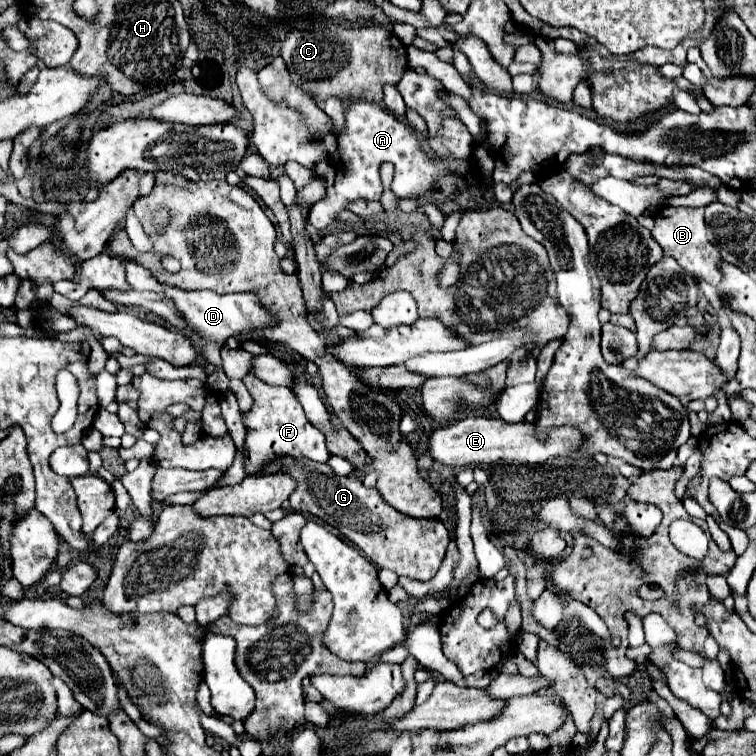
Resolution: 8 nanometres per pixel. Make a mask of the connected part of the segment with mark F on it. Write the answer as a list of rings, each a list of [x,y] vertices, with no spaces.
[[[245,375],[243,383],[253,397],[251,409],[247,413],[243,413],[243,425],[247,429],[245,447],[243,447],[245,475],[259,473],[267,463],[271,463],[283,455],[291,455],[295,459],[307,457],[317,463],[327,463],[329,451],[325,447],[325,437],[319,435],[319,431],[315,431],[315,427],[311,427],[311,423],[307,421],[307,417],[303,413],[301,403],[295,399],[293,391],[289,391],[287,387],[271,387],[253,375]]]

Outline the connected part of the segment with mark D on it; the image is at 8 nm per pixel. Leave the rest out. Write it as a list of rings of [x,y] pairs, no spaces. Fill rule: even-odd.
[[[163,285],[163,289],[165,289],[165,295],[175,301],[177,309],[183,313],[185,321],[193,329],[193,339],[199,345],[201,355],[217,367],[221,365],[219,349],[231,335],[239,335],[239,333],[253,331],[253,329],[267,329],[267,327],[277,325],[275,313],[269,311],[269,307],[265,307],[255,293],[217,295],[213,291],[181,291],[181,289],[169,287],[169,285]]]

